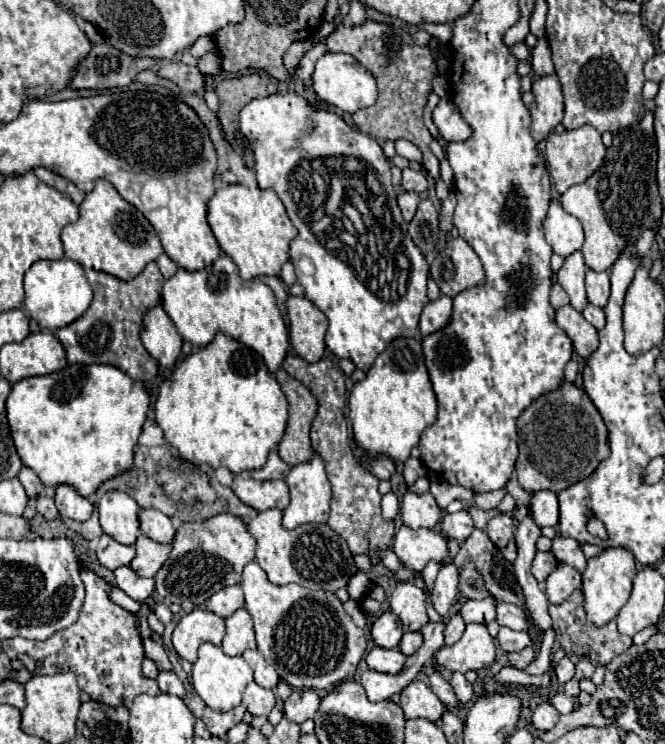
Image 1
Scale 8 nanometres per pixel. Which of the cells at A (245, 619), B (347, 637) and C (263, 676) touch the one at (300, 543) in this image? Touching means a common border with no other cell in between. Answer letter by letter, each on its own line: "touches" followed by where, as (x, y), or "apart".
A: apart
B: touches (289, 583)
C: apart

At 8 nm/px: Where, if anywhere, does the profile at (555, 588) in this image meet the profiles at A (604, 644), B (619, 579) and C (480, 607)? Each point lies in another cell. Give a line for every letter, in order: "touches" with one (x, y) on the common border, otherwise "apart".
A: touches (566, 599)
B: touches (581, 580)
C: apart

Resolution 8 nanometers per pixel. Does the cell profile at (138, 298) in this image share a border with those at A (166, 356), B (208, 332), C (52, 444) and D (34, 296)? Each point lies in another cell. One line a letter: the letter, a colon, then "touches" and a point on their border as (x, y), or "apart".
A: touches (141, 338)
B: touches (160, 291)
C: touches (121, 371)
D: touches (86, 309)

